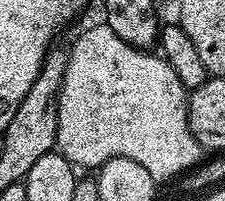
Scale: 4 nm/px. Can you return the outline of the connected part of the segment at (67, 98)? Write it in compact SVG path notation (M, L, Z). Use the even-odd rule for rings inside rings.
M108 25L90 26L75 40L74 47L69 47L68 50L64 80L58 92L57 153L64 155L69 162L74 163L75 167L78 168L82 168L82 166L97 168L113 158L127 158L128 160L136 160L136 164L144 164L144 168L148 168L148 172L156 180L162 180L162 178L177 179L179 176L186 174L191 168L198 166L204 158L202 156L202 154L204 155L204 147L200 145L194 133L190 131L190 121L186 111L187 105L188 89L184 84L180 84L180 76L176 76L172 64L168 64L161 53L151 52L149 49L133 46L124 40L120 40L120 36L116 36L116 32L112 32L112 28Z

